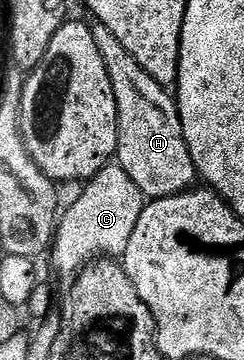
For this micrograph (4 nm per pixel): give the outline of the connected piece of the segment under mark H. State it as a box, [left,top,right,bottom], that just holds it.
[91,24,197,200]

